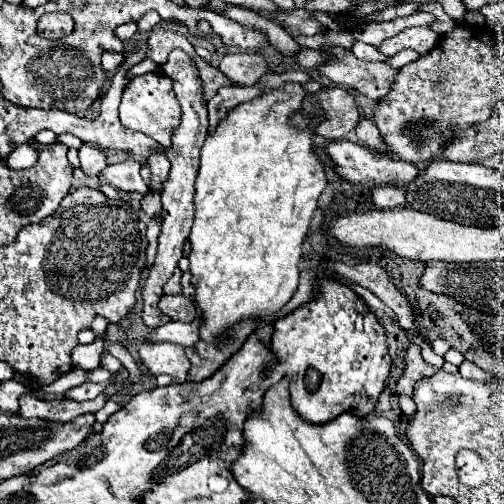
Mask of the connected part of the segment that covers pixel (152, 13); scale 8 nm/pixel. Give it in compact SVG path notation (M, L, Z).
M150 10L144 14L137 23L139 30L151 30L162 21L161 17L155 10Z

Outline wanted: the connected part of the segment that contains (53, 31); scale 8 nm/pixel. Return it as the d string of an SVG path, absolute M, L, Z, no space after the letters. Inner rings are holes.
M53 12L53 14L45 14L39 24L37 24L37 32L43 38L63 38L73 30L73 18L69 14L61 14L61 12Z

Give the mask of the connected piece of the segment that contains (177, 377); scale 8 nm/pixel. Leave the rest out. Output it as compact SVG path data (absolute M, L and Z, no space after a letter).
M143 344L139 348L139 358L145 364L147 372L153 376L169 374L177 384L187 380L189 372L189 360L185 356L183 346L179 344Z

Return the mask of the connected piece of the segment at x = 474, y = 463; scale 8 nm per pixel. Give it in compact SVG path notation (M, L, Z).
M461 450L457 454L457 474L459 480L469 486L481 486L489 478L487 464L471 450Z

